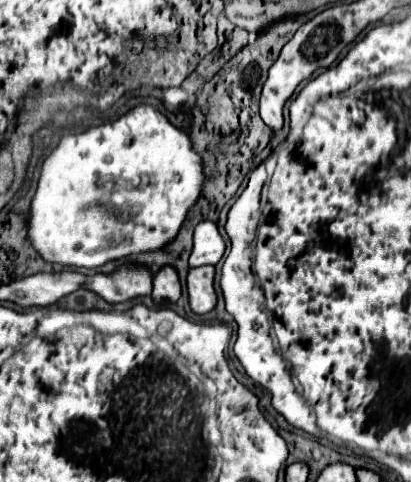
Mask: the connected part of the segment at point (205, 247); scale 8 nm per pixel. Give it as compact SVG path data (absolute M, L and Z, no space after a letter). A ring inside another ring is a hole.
M202 221L196 225L194 231L194 249L190 255L190 267L202 267L202 265L216 265L224 255L224 239L218 233L216 223Z

